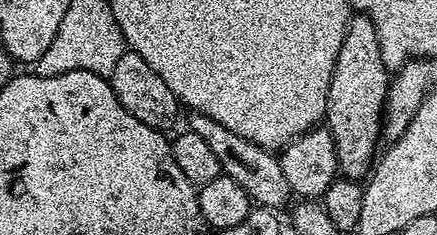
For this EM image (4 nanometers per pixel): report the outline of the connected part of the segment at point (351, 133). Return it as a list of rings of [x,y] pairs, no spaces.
[[[351,17],[344,32],[344,44],[340,44],[336,64],[332,68],[324,119],[325,129],[329,130],[336,144],[338,169],[343,178],[365,179],[376,161],[380,150],[378,137],[381,139],[384,134],[386,97],[391,77],[391,71],[387,70],[380,56],[380,44],[372,20]]]

